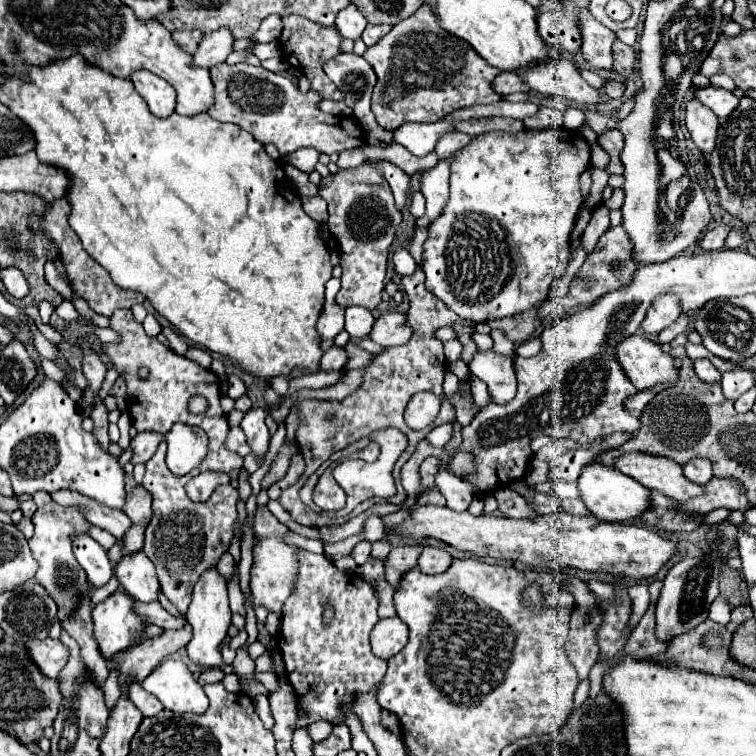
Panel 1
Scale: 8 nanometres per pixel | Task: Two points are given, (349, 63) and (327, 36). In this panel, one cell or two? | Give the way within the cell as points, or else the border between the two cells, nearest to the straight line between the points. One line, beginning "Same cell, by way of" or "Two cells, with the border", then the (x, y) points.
Two cells, with the border (341, 53), (333, 59), (326, 61), (323, 70), (329, 77), (329, 80), (343, 93), (344, 100)

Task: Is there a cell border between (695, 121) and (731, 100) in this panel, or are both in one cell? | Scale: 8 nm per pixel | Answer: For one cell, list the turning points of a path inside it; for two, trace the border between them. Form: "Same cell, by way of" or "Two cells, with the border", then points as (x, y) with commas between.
Two cells, with the border (695, 96), (704, 105), (710, 107), (710, 109), (712, 109), (712, 111), (719, 117), (720, 121)

